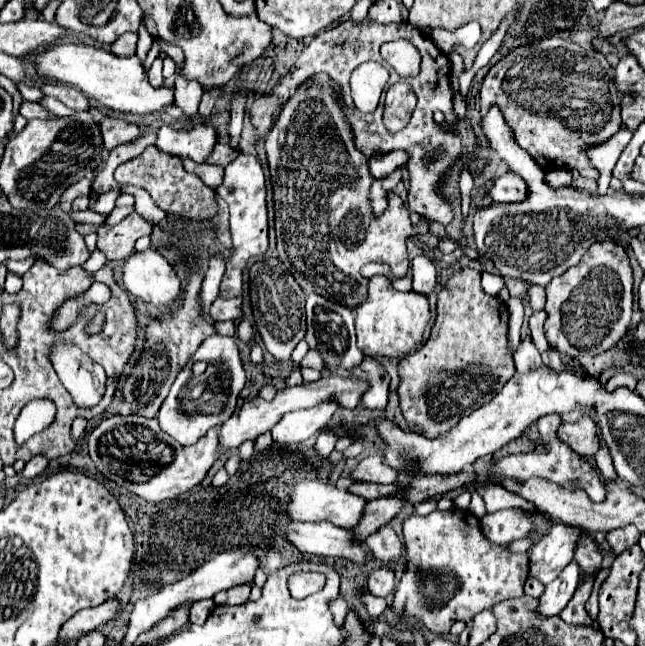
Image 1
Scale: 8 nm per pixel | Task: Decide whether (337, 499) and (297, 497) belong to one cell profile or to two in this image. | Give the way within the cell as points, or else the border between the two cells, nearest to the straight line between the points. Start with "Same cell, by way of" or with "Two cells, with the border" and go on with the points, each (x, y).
Same cell, by way of (317, 496)

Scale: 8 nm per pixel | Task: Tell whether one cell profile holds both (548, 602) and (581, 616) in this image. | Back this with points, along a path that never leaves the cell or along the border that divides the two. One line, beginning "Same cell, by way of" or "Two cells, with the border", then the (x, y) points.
Two cells, with the border (560, 615), (564, 608), (567, 608), (572, 596), (577, 592), (579, 583)

